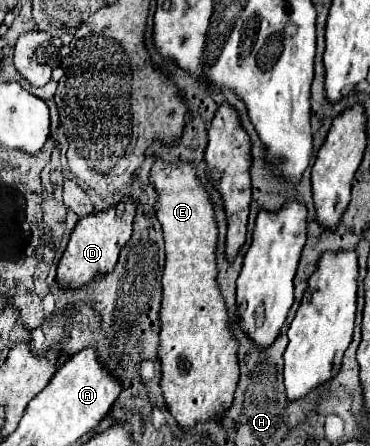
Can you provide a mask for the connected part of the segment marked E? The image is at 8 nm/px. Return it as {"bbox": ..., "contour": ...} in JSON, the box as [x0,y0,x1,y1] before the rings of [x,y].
{"bbox":[151,163,239,429],"contour":[[[153,163],[151,183],[159,193],[155,205],[165,233],[165,273],[159,311],[159,349],[161,393],[169,413],[181,429],[195,429],[199,423],[221,423],[233,403],[239,381],[237,341],[229,331],[229,317],[221,299],[215,275],[217,225],[211,197],[203,189],[191,163]]]}

